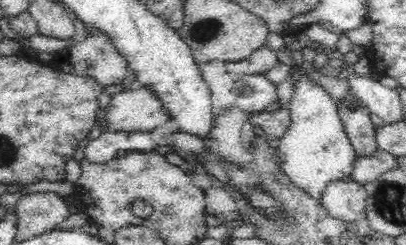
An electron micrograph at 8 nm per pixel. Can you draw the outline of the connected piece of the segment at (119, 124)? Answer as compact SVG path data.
M145 87L111 95L105 112L107 127L103 133L108 134L150 132L168 120L159 99L153 97L153 93Z

